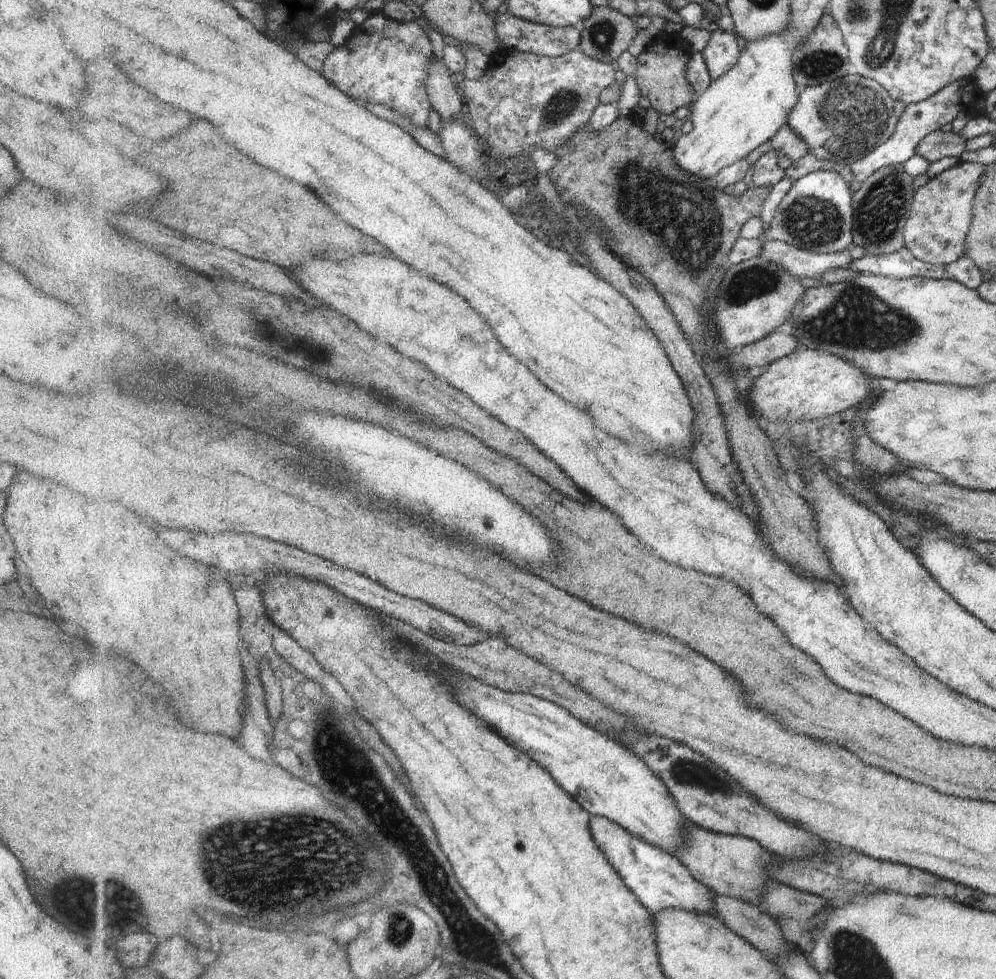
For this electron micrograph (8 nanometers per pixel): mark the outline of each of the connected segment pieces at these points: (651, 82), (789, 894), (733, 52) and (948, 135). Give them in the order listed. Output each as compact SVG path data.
M679 33L658 35L637 57L637 72L633 80L639 84L642 97L649 100L652 108L660 114L673 114L677 108L690 108L698 93L687 80L687 64L693 54L691 44Z
M772 879L767 888L761 894L761 909L764 914L769 914L779 930L782 932L785 940L791 945L795 945L805 954L810 954L815 948L815 932L817 932L817 916L827 912L833 904L829 899L821 896L807 893L797 888L785 885L775 879Z
M715 30L709 38L709 45L702 53L713 81L725 76L731 66L739 62L741 50L737 44L738 35L727 30Z
M934 131L927 134L926 137L918 143L914 155L919 155L928 163L949 157L959 158L965 150L964 141L958 134L953 132Z

